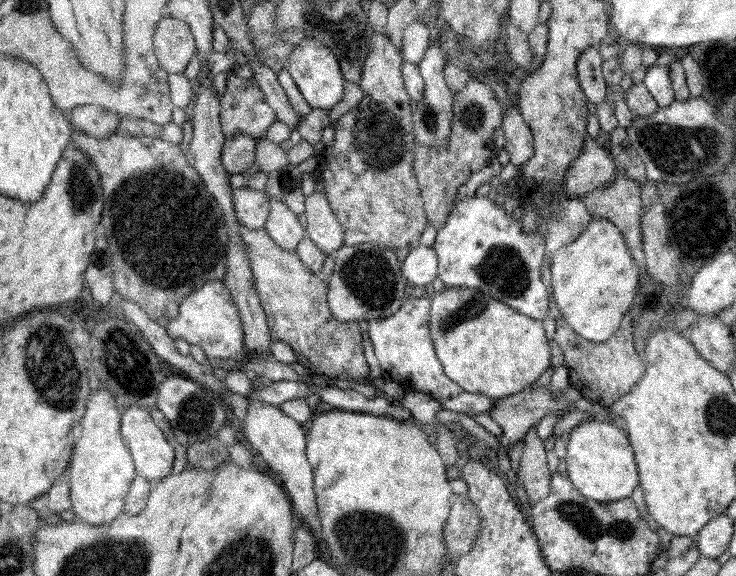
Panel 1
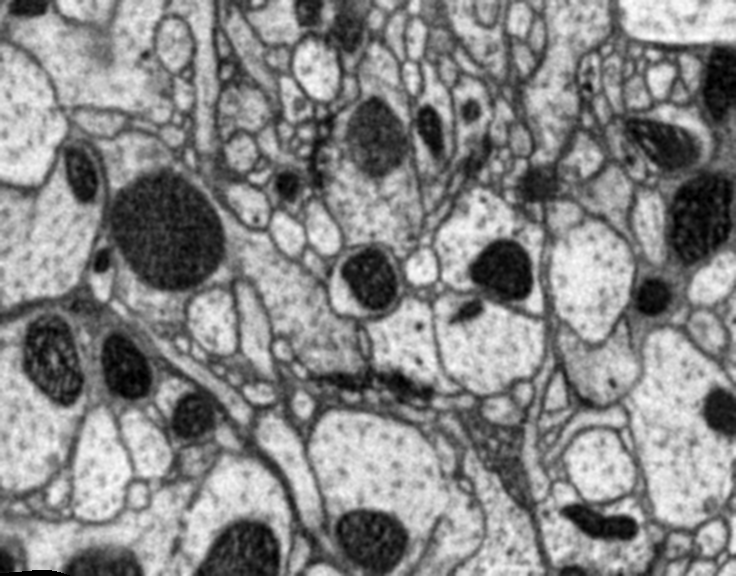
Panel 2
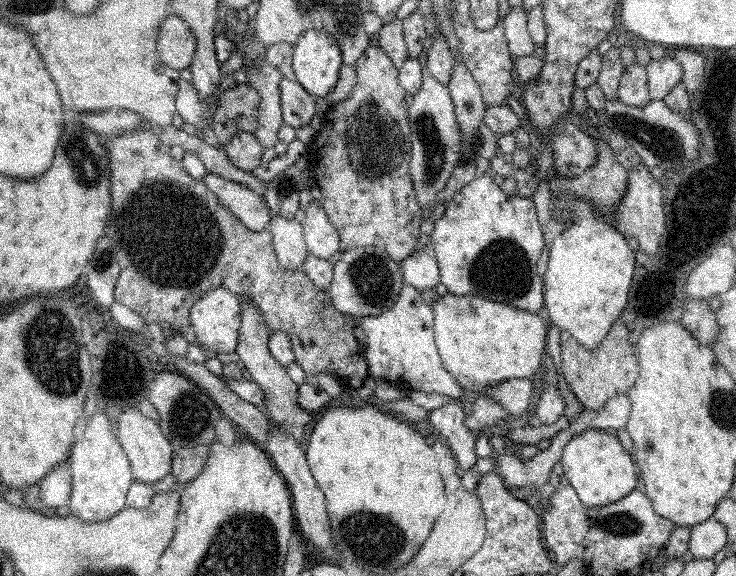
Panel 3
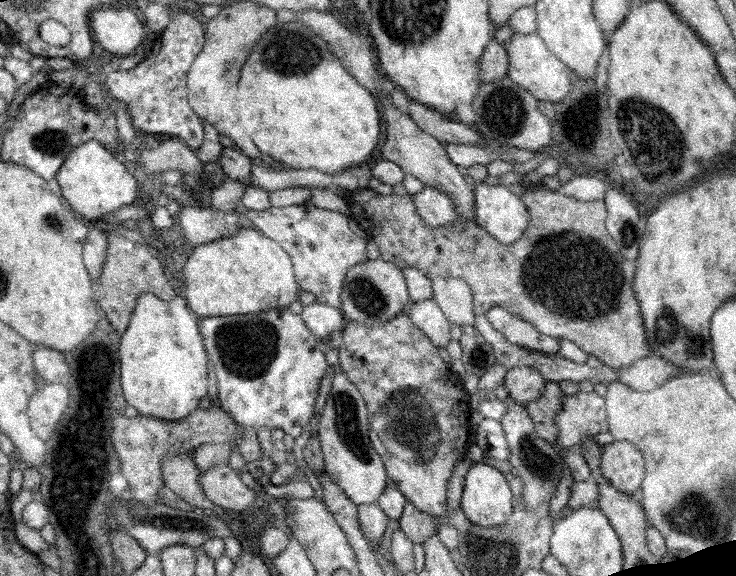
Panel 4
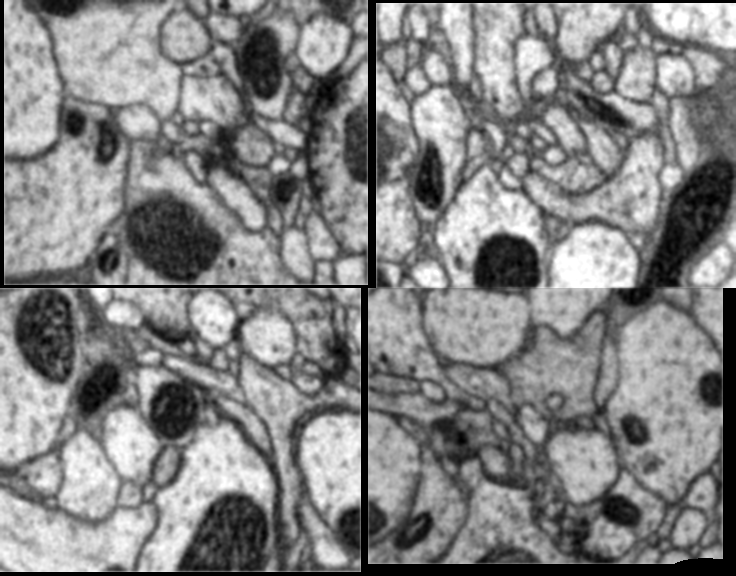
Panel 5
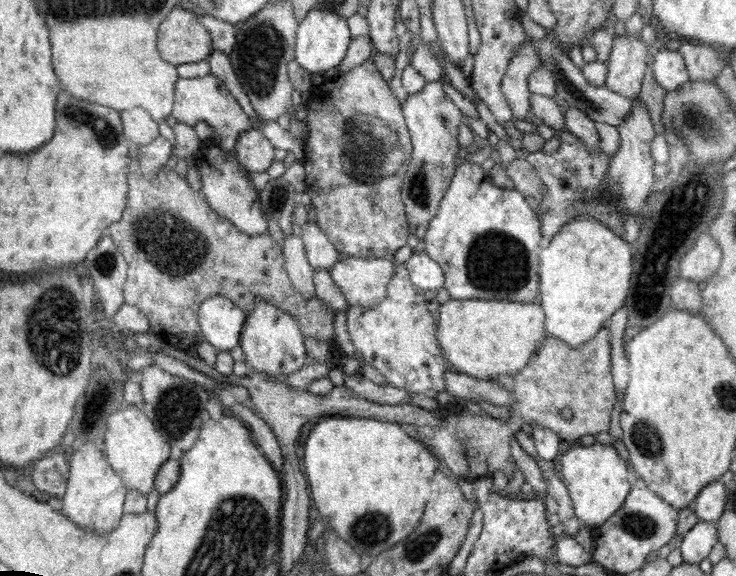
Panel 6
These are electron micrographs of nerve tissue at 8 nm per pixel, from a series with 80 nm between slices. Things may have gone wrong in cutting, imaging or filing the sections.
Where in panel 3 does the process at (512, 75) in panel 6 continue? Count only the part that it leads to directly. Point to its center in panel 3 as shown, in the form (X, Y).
(515, 25)

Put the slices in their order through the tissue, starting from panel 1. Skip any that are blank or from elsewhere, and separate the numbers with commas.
1, 2, 3, 4, 5, 6

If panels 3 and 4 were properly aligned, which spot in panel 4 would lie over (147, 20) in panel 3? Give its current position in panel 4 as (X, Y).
(659, 478)

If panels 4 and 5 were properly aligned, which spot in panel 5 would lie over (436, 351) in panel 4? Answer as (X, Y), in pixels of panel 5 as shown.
(325, 204)

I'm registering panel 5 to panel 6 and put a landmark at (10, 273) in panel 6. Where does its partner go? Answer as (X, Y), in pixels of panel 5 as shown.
(13, 270)

